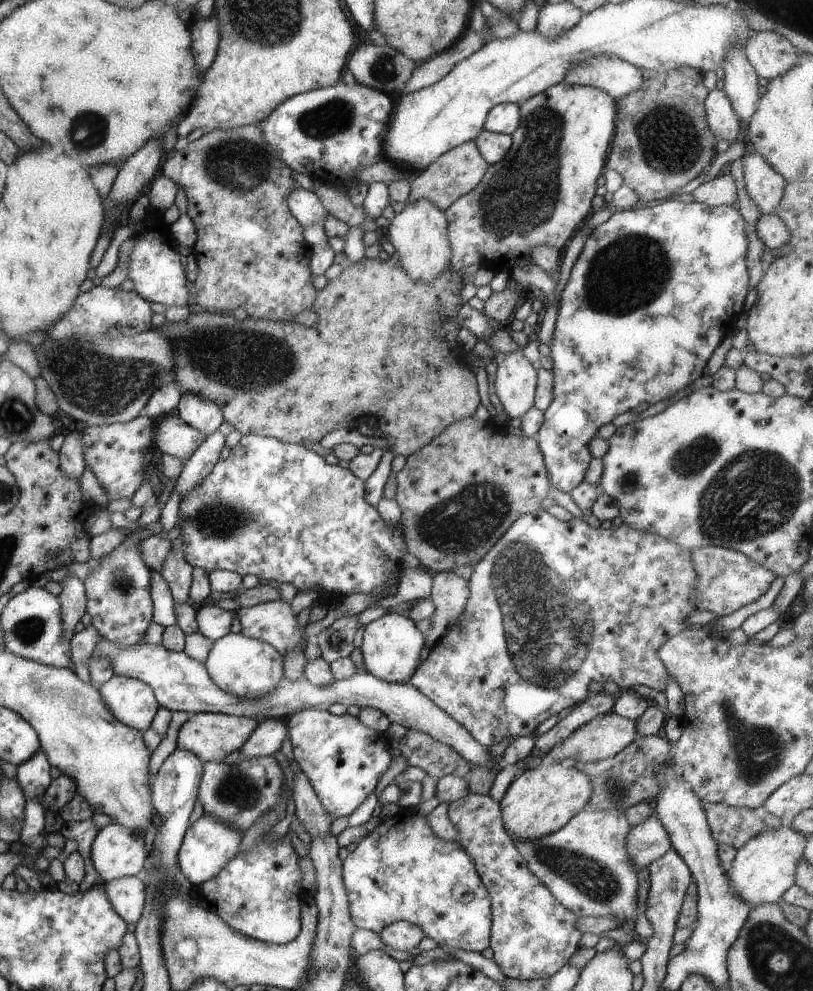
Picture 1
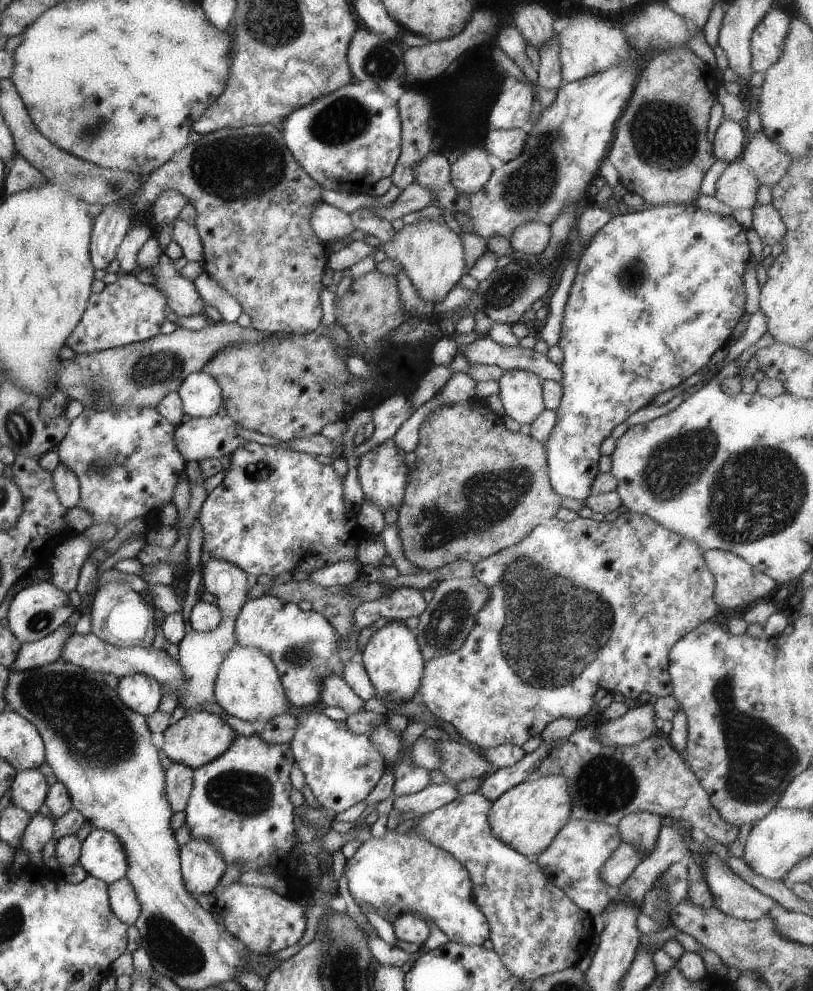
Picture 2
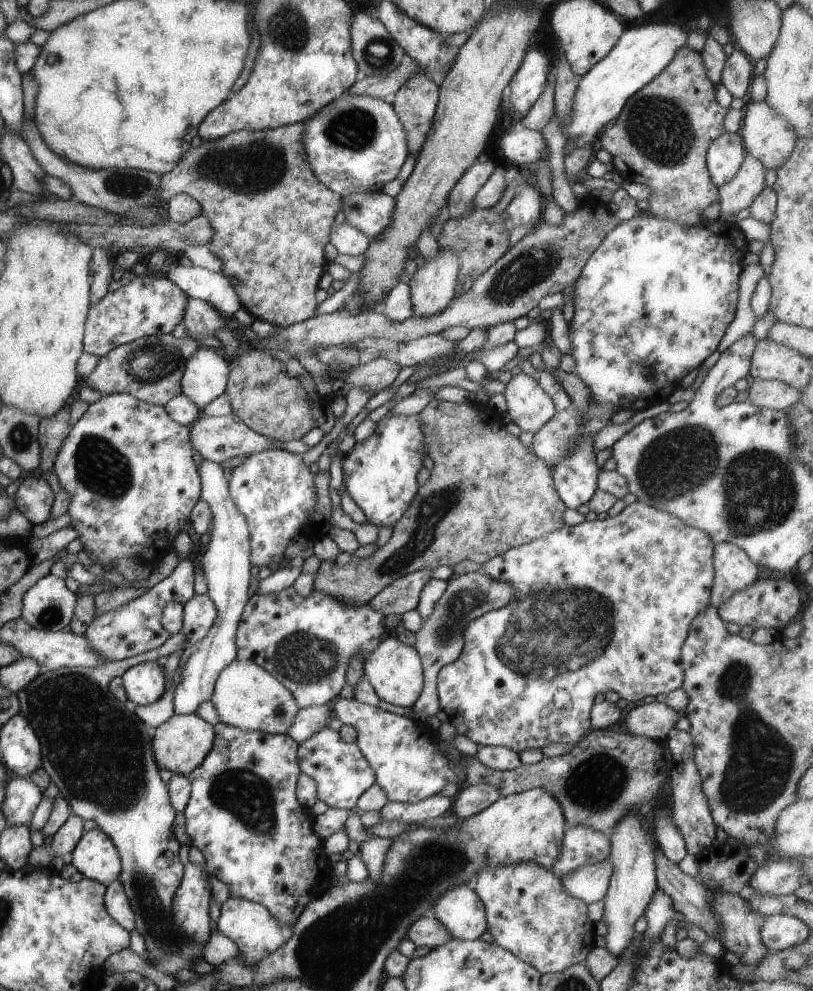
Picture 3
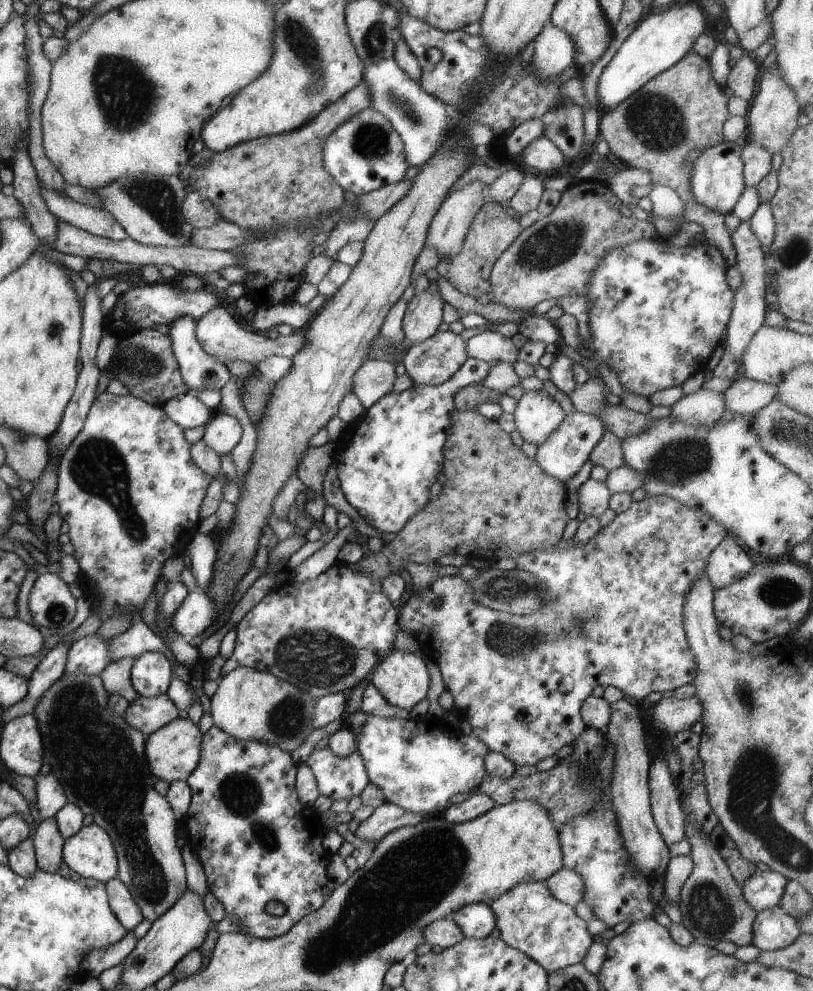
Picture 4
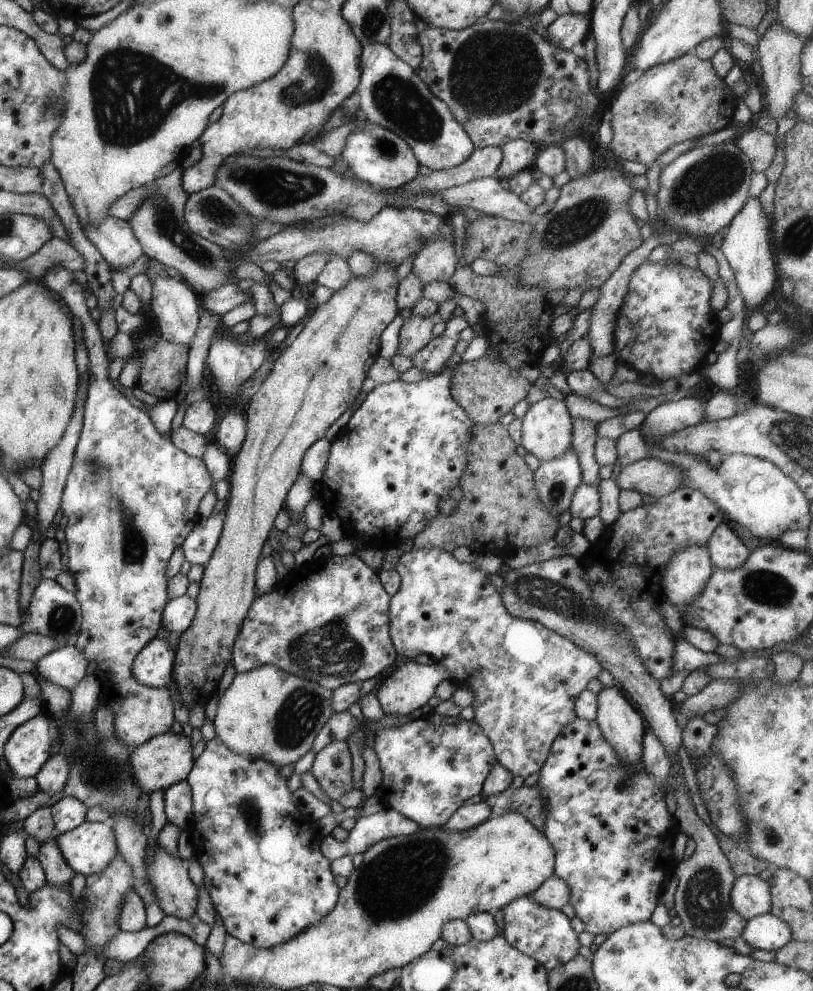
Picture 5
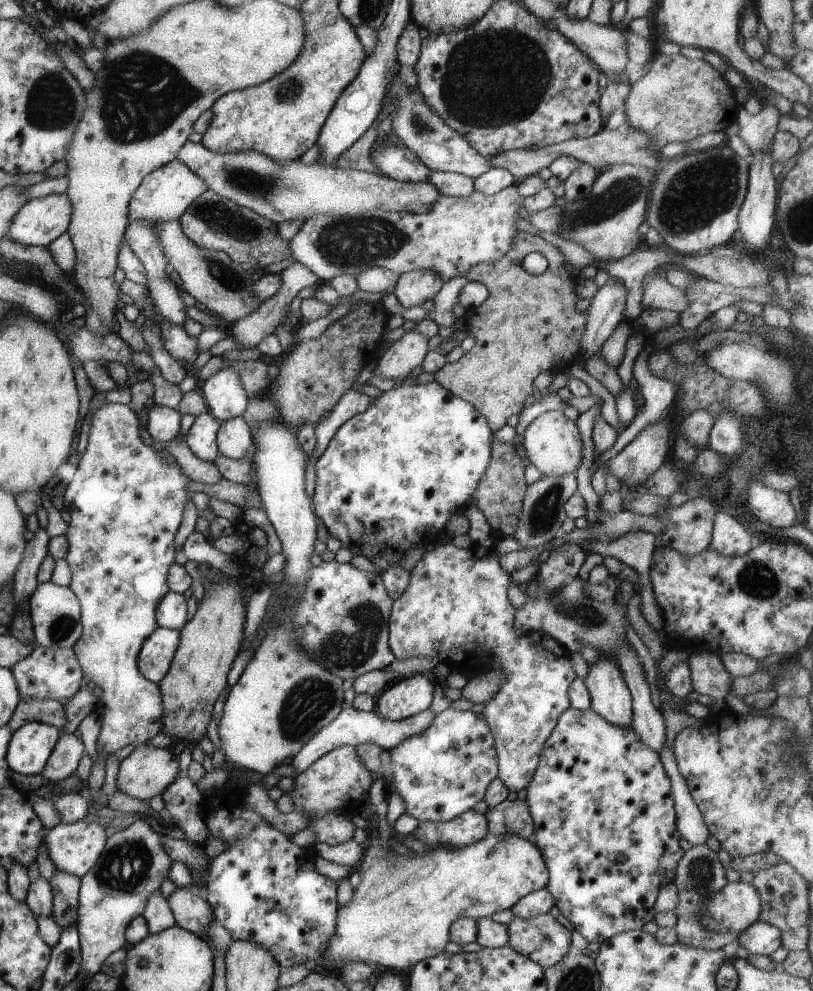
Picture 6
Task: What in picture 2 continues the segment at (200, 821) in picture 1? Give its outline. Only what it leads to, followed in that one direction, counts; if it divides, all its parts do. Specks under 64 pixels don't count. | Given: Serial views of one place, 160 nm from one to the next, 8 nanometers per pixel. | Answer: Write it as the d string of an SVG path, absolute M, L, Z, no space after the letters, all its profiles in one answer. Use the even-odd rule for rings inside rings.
M191 839L180 848L180 871L185 890L195 899L200 894L212 893L225 870L223 857L203 839Z

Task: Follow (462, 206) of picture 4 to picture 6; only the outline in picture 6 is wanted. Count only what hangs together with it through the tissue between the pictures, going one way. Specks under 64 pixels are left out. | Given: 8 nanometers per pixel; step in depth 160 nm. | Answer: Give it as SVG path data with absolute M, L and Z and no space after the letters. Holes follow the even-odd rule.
M409 271L398 275L392 293L402 307L409 308L432 299L443 283L433 271Z

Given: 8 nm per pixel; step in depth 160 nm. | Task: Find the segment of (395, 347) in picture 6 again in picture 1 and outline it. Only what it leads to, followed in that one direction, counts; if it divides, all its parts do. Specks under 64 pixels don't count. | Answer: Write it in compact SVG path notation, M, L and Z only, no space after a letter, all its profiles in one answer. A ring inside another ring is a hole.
M425 198L406 202L405 208L399 214L394 214L387 228L387 240L393 245L394 253L399 256L399 264L409 278L431 282L450 266L451 252L447 244L446 227L444 212Z

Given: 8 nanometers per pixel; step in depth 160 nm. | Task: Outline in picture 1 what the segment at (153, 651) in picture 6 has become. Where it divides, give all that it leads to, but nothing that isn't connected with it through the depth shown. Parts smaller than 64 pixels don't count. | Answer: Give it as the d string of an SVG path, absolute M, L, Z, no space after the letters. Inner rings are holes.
M112 674L111 678L96 686L105 708L119 724L143 732L150 727L158 710L151 688L141 680Z

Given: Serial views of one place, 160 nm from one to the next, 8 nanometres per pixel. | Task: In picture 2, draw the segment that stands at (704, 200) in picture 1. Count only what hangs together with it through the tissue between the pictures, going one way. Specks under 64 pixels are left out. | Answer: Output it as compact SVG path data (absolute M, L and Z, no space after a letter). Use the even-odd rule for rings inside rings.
M740 159L730 162L715 182L714 197L732 209L751 209L759 188L755 175Z

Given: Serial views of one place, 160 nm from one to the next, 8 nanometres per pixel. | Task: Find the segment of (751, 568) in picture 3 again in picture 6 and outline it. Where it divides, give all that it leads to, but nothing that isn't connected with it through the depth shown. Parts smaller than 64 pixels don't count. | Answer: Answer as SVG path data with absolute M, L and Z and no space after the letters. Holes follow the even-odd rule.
M722 511L716 512L712 518L712 533L707 548L723 556L741 556L754 546L752 535L737 519Z

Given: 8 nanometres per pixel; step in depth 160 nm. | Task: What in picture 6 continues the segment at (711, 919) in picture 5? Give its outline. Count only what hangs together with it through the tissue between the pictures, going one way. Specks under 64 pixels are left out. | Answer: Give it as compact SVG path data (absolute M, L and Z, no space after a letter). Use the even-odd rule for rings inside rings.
M705 843L702 845L693 845L678 860L672 882L674 882L677 888L679 899L673 910L676 914L676 922L673 927L679 943L706 951L726 950L728 947L736 944L737 935L729 931L716 933L705 930L698 923L698 917L696 916L698 906L703 901L706 901L712 892L715 892L726 883L723 866L719 859L717 859L717 853L710 850Z

